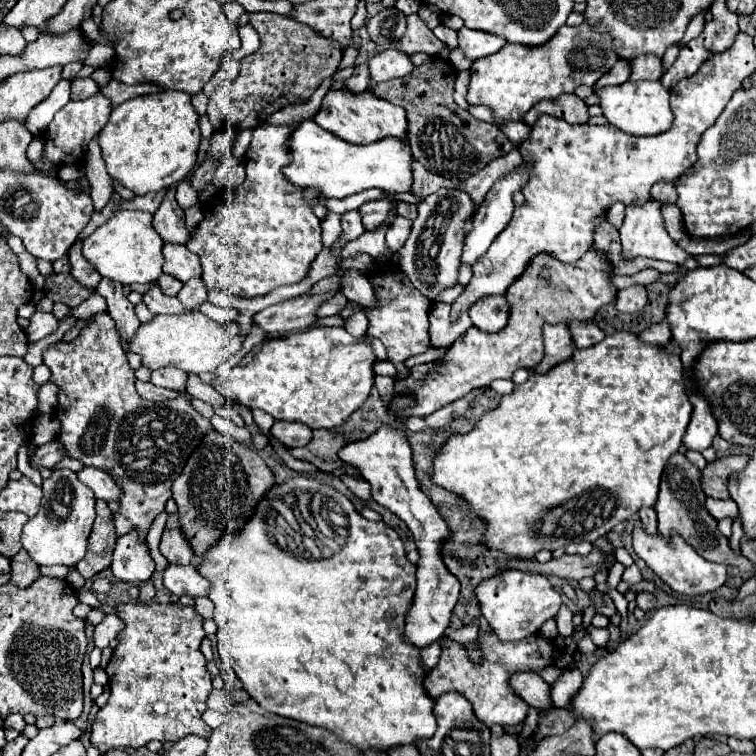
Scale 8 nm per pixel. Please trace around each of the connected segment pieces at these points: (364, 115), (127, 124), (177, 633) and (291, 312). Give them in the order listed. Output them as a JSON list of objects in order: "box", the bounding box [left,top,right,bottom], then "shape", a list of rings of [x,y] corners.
[{"box":[313,88,407,144],"shape":[[[347,88],[329,90],[321,102],[319,112],[313,116],[313,120],[321,128],[335,132],[337,136],[341,136],[343,140],[349,140],[353,144],[369,144],[369,142],[381,140],[385,136],[405,138],[405,134],[407,134],[405,110],[383,98],[377,98],[371,90],[365,90],[365,92],[351,92]]]},{"box":[99,90,199,196],"shape":[[[173,90],[123,102],[111,112],[99,138],[109,176],[137,196],[159,192],[181,182],[197,164],[199,142],[199,114],[191,104],[191,94]]]},{"box":[91,604,211,752],"shape":[[[121,604],[119,618],[125,620],[125,630],[119,634],[119,646],[113,652],[111,662],[105,672],[109,676],[111,698],[103,706],[91,728],[91,744],[103,752],[121,746],[145,746],[151,740],[159,742],[177,742],[187,734],[211,736],[211,728],[203,722],[203,712],[207,710],[207,696],[211,694],[211,674],[207,670],[207,660],[199,650],[201,640],[205,638],[203,620],[195,614],[193,608],[183,608],[179,604]]]},{"box":[253,290,339,336],"shape":[[[327,290],[323,294],[305,294],[299,298],[291,298],[279,304],[273,304],[253,316],[253,322],[261,326],[267,334],[277,336],[281,332],[299,332],[309,330],[317,320],[317,310],[323,302],[339,294],[337,290]]]}]

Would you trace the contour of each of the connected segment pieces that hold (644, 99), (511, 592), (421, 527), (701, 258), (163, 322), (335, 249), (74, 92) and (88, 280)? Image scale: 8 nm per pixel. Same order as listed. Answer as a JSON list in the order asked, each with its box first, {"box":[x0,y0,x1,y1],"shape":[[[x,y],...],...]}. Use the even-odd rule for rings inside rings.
[{"box":[595,82,673,136],"shape":[[[625,82],[619,86],[595,88],[595,94],[599,96],[599,106],[603,108],[603,116],[607,118],[607,122],[627,134],[653,136],[671,128],[673,112],[669,106],[669,92],[659,82]]]},{"box":[475,570,563,640],"shape":[[[505,570],[483,580],[475,588],[475,594],[481,604],[481,614],[501,640],[521,640],[533,632],[539,632],[541,624],[549,618],[555,618],[559,606],[563,604],[561,594],[551,588],[547,576],[521,570]]]},{"box":[339,426,459,646],"shape":[[[381,426],[375,434],[371,434],[365,440],[349,442],[339,450],[339,458],[345,464],[355,466],[361,476],[371,484],[373,500],[387,510],[391,510],[395,516],[399,516],[409,530],[413,532],[415,544],[419,548],[421,560],[417,562],[417,592],[415,592],[415,602],[409,610],[407,616],[407,638],[411,644],[421,644],[429,646],[437,638],[445,634],[445,628],[449,626],[451,612],[457,604],[459,598],[459,580],[447,570],[443,562],[443,546],[447,544],[447,538],[451,536],[449,526],[429,500],[429,496],[423,494],[417,476],[415,476],[415,466],[413,466],[413,450],[407,440],[405,430],[393,428],[393,426]]]},{"box":[619,200,724,267],"shape":[[[647,200],[645,204],[631,204],[625,212],[625,220],[623,226],[619,228],[621,234],[621,246],[623,246],[623,256],[625,258],[635,258],[635,256],[647,256],[647,258],[655,258],[655,260],[667,260],[673,264],[683,264],[687,258],[696,258],[699,266],[711,267],[723,264],[724,255],[699,255],[689,256],[683,248],[679,248],[679,244],[675,240],[671,240],[671,236],[665,230],[665,222],[661,216],[661,204],[657,200]]]},{"box":[123,310,243,375],"shape":[[[199,310],[175,314],[175,316],[155,316],[149,324],[141,324],[137,336],[123,346],[125,350],[137,352],[143,356],[143,366],[157,370],[163,366],[177,366],[187,374],[201,374],[201,372],[216,372],[219,366],[224,367],[224,375],[231,375],[235,366],[230,364],[230,358],[241,350],[243,344],[241,324],[221,324],[211,320]]]},{"box":[331,210,365,258],"shape":[[[351,210],[351,212],[347,212],[347,214],[341,216],[341,228],[343,228],[343,232],[341,232],[339,240],[331,246],[331,254],[337,256],[337,258],[341,258],[341,250],[343,250],[343,246],[347,242],[359,238],[365,232],[365,228],[361,224],[361,216],[359,216],[357,210]]]},{"box":[71,78,101,100],"shape":[[[79,78],[71,82],[71,100],[83,100],[89,96],[95,96],[101,90],[101,86],[93,78]]]},{"box":[69,240,101,288],"shape":[[[79,240],[77,244],[73,244],[73,248],[69,250],[69,262],[71,262],[71,274],[77,282],[81,282],[83,286],[95,288],[101,280],[101,274],[97,272],[97,268],[93,268],[93,264],[89,264],[89,260],[83,256],[81,252],[83,248],[83,240]]]}]

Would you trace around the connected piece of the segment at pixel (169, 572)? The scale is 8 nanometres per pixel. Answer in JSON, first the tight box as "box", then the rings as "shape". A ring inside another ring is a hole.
{"box":[163,564,211,598],"shape":[[[169,564],[169,568],[163,574],[163,584],[171,594],[175,594],[179,598],[181,596],[193,596],[193,598],[209,596],[209,590],[211,590],[209,580],[205,580],[199,574],[197,566],[193,566],[193,564],[189,564],[189,566]]]}

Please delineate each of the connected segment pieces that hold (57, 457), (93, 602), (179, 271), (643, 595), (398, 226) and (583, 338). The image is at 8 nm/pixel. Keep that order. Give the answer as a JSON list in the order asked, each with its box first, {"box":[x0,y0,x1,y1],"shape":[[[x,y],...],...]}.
[{"box":[31,440,65,468],"shape":[[[53,440],[53,442],[47,442],[43,446],[39,446],[31,458],[31,464],[35,468],[41,468],[41,466],[47,466],[47,468],[53,468],[55,464],[59,464],[61,460],[65,458],[65,446],[59,442],[59,440]]]},{"box":[75,587,101,608],"shape":[[[83,587],[75,588],[75,592],[77,592],[77,597],[79,598],[80,603],[87,604],[92,608],[98,608],[101,606],[101,602],[93,592],[86,590]]]},{"box":[163,246,201,282],"shape":[[[163,246],[163,272],[175,276],[181,282],[189,282],[191,278],[201,278],[201,262],[199,258],[189,252],[185,246]]]},{"box":[635,592,655,612],"shape":[[[639,592],[635,602],[637,602],[637,608],[641,608],[645,612],[651,612],[655,608],[655,596],[649,592]]]},{"box":[387,218,413,252],"shape":[[[395,218],[395,222],[387,230],[387,248],[391,252],[397,252],[399,248],[403,248],[405,240],[411,234],[411,228],[413,228],[411,220],[407,220],[407,218]]]},{"box":[571,322,605,348],"shape":[[[573,322],[571,332],[573,332],[573,342],[577,344],[577,348],[591,348],[593,344],[597,344],[605,338],[605,332],[597,324]]]}]

